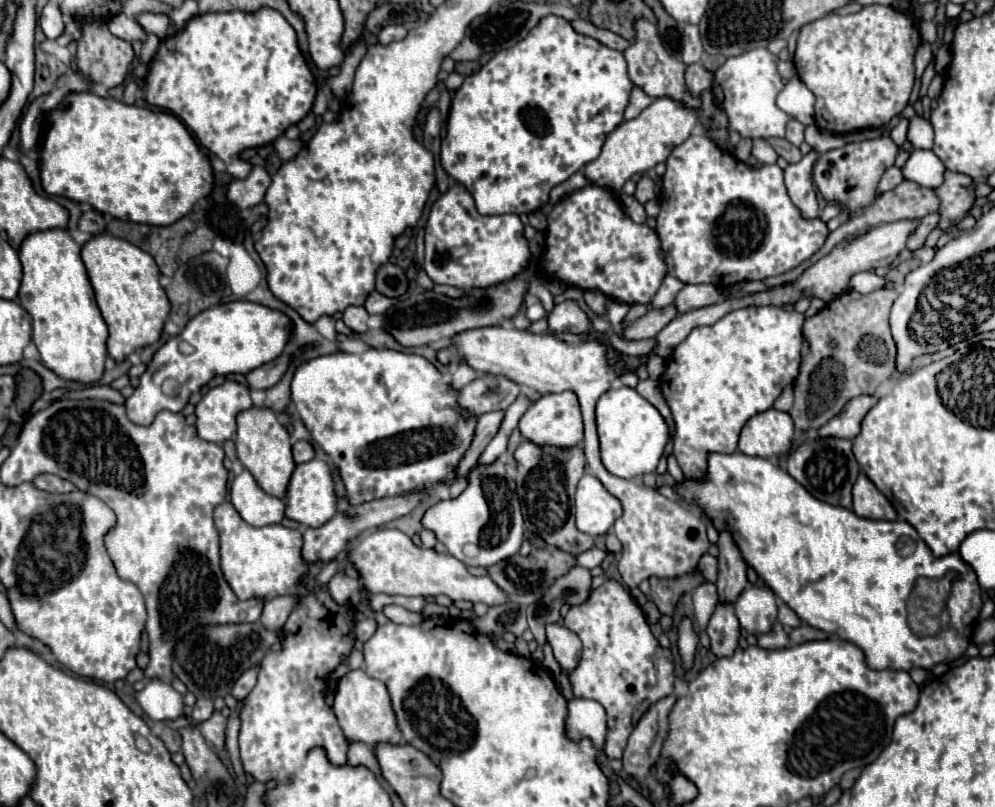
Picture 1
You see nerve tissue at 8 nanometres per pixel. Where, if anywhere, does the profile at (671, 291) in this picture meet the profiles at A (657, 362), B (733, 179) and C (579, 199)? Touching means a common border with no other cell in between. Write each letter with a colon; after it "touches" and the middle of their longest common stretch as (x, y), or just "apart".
A: apart
B: touches (677, 278)
C: touches (657, 291)

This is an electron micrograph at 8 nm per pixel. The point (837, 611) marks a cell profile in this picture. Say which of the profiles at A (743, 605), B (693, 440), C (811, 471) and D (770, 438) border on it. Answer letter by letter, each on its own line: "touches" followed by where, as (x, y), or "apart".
A: touches (772, 591)
B: touches (707, 463)
C: touches (813, 495)
D: touches (753, 455)

